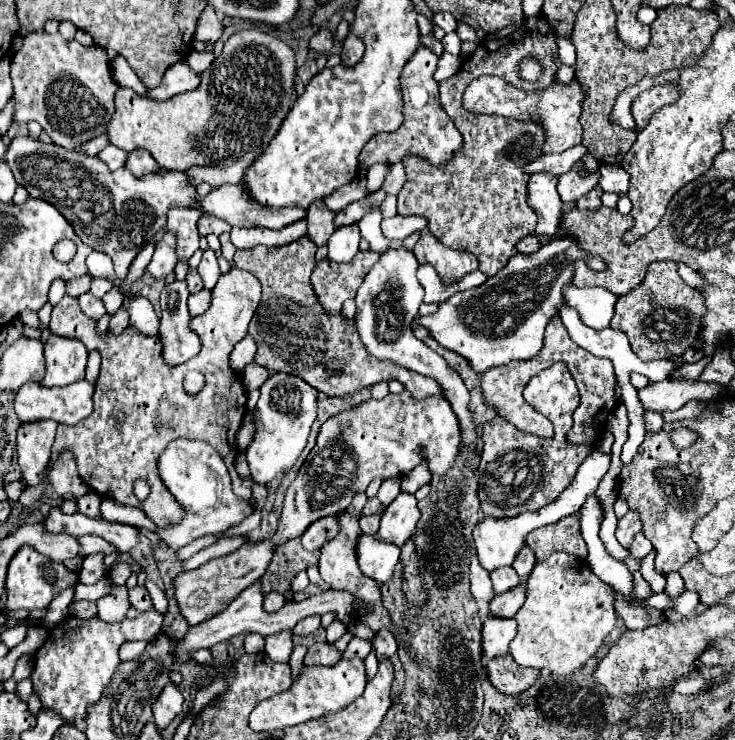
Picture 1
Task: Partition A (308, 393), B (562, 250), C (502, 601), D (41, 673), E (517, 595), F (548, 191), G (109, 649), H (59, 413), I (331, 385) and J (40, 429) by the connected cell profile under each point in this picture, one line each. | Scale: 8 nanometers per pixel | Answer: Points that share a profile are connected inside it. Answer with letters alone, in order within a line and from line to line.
A
B
C E
D G
F
H
I
J

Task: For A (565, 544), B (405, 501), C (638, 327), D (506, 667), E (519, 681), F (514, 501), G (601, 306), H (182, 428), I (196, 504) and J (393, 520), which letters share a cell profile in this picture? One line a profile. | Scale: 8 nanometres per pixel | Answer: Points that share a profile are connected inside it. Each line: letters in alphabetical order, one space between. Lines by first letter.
A
B J
C
D E
F
G
H
I

